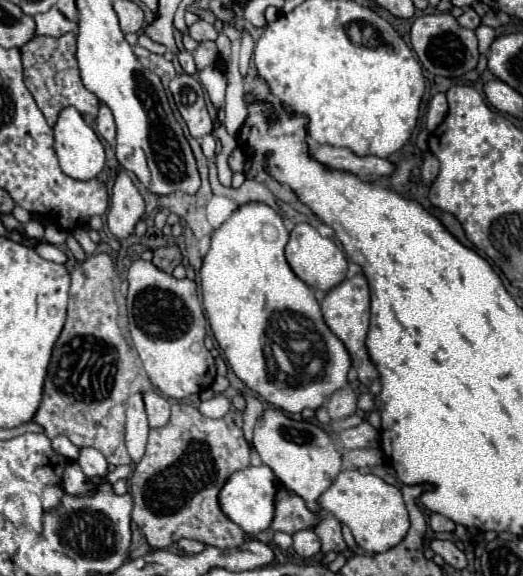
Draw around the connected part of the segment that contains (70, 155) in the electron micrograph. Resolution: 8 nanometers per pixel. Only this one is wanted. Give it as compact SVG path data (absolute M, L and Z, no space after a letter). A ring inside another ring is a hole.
M64 108L64 112L60 112L58 122L54 126L54 150L58 154L60 160L60 168L66 176L74 178L74 180L92 180L100 174L100 170L104 168L104 146L98 140L98 136L94 134L94 130L84 122L84 118L80 116L80 112L76 112L74 108Z

